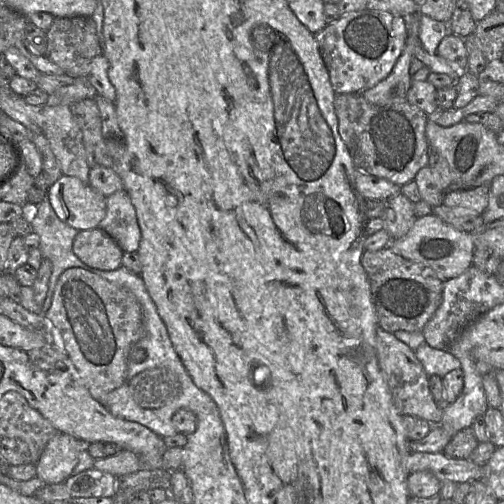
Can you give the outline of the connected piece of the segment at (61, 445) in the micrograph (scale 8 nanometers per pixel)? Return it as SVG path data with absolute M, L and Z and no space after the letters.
M58 432L47 443L39 461L36 463L37 475L46 485L64 483L77 465L80 453L86 450L87 444L68 434Z

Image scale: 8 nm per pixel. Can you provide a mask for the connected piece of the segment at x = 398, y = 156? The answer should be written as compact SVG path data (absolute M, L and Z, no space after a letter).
M360 93L336 94L334 109L338 118L339 135L357 170L402 186L415 180L417 173L428 165L429 143L425 133L428 115L408 101L380 106L368 102Z

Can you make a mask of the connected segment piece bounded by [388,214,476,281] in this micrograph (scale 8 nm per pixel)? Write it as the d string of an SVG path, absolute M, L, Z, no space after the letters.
M433 214L417 218L411 230L401 238L392 239L388 247L408 260L430 267L445 281L458 277L472 266L476 249L470 233L457 230Z

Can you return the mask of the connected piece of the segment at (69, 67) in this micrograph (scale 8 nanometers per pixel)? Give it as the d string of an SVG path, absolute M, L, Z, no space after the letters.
M91 16L55 17L46 31L46 56L71 77L87 77L94 57L102 54L96 32L96 23Z

